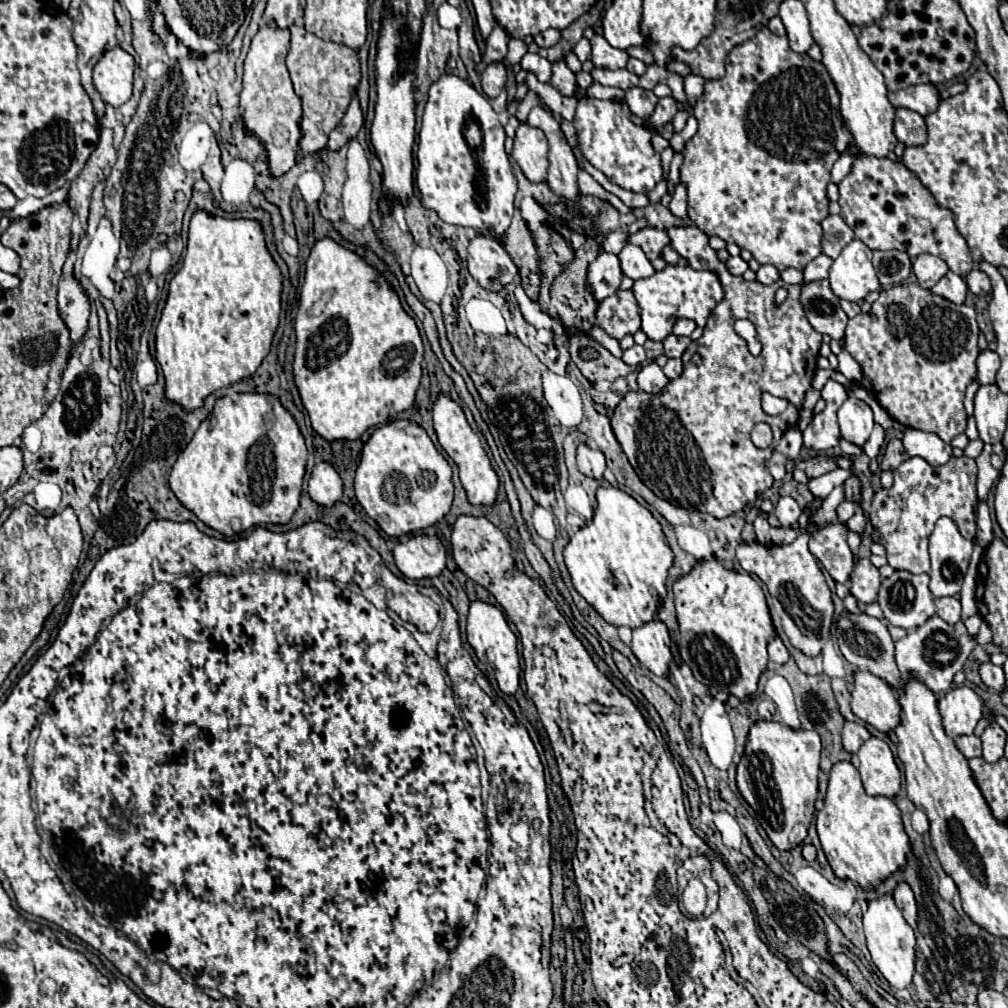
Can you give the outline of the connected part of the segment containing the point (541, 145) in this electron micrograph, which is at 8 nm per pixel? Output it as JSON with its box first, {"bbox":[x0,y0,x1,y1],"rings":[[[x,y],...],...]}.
{"bbox":[512,123,548,181],"rings":[[[520,123],[516,137],[514,137],[512,157],[530,181],[544,181],[546,179],[548,143],[546,143],[546,137],[540,129]]]}

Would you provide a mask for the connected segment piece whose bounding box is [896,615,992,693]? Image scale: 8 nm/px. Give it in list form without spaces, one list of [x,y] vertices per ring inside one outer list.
[[[934,615],[922,627],[908,631],[908,635],[904,639],[896,641],[898,669],[900,669],[902,675],[914,675],[916,679],[920,679],[934,693],[946,693],[952,687],[952,677],[962,669],[970,651],[978,643],[986,641],[986,633],[988,633],[988,641],[990,641],[992,631],[986,623],[982,623],[978,637],[972,639],[970,635],[966,635],[966,627],[964,627],[962,621],[958,621],[956,625],[948,625],[944,619]]]

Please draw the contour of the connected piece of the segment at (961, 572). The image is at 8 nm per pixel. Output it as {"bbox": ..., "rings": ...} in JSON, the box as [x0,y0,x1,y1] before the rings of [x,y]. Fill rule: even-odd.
{"bbox":[930,517,974,597],"rings":[[[942,517],[930,535],[930,593],[934,597],[950,597],[960,593],[974,541],[960,535],[952,519]]]}

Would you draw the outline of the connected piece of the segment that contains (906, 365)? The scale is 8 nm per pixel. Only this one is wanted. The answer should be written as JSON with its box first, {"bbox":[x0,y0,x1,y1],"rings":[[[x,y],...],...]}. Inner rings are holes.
{"bbox":[846,283,978,443],"rings":[[[904,283],[882,291],[878,301],[872,303],[870,313],[860,313],[848,321],[846,351],[862,367],[864,387],[878,399],[892,419],[912,429],[932,431],[942,441],[950,443],[956,435],[966,431],[964,391],[976,377],[978,331],[972,307],[954,305],[916,283]]]}

